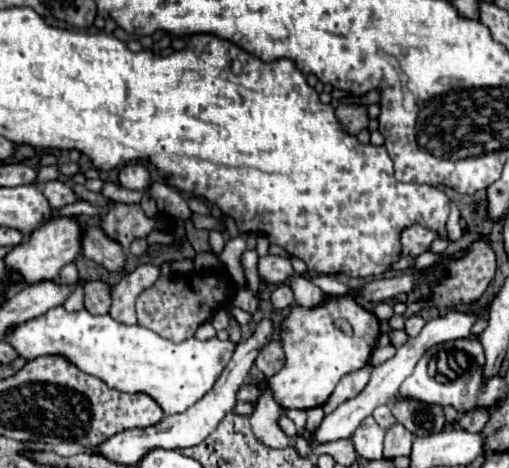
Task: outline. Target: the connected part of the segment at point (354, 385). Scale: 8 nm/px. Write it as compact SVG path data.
M366 364L364 368L360 368L360 370L352 372L352 374L346 374L346 376L338 382L338 386L334 388L334 392L332 392L332 396L328 398L328 402L322 406L322 408L324 408L324 414L332 414L342 402L358 396L358 394L364 390L364 386L368 384L372 370L374 370L374 366L372 366L372 364Z

